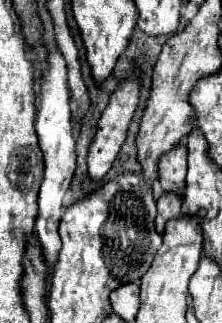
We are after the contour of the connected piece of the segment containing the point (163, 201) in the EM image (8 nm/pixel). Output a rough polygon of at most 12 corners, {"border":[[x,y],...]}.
{"border":[[163,192],[157,200],[155,226],[163,232],[169,218],[181,214],[183,198]]}

